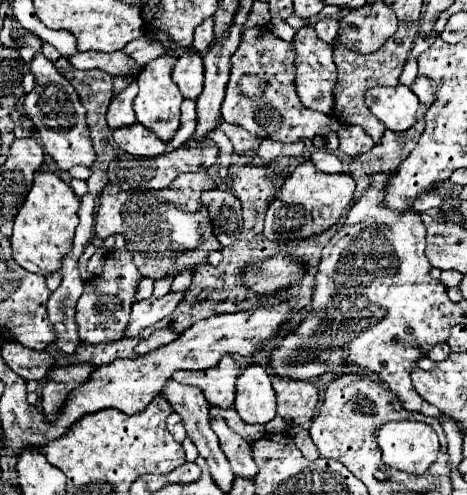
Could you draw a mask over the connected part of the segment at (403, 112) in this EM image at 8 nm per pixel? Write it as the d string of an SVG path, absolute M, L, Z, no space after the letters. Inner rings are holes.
M405 85L373 87L365 95L365 103L371 113L391 131L405 131L415 125L419 99Z

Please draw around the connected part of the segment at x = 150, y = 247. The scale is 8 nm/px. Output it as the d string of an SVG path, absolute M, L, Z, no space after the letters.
M107 185L101 195L99 195L99 207L95 211L95 235L101 239L107 239L109 235L123 235L127 241L127 249L139 255L133 255L137 269L141 271L143 277L149 279L161 279L167 273L177 273L181 269L187 267L195 267L199 261L205 261L207 255L211 251L221 249L219 241L215 239L213 231L211 231L211 223L207 221L207 217L203 213L187 213L175 207L177 195L175 193L165 193L165 189L155 191L155 189L147 189L147 191L125 191L121 187L115 185Z

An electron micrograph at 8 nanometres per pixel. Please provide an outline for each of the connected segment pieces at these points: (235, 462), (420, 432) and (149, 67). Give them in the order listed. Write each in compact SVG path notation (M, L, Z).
M211 417L209 425L215 431L215 435L219 437L219 445L223 449L227 461L231 463L233 473L237 477L253 479L257 475L257 465L251 457L251 445L243 437L239 437L235 431L231 431L223 417Z
M391 421L377 431L383 461L399 471L421 475L439 455L437 433L415 421Z
M171 55L157 57L157 59L149 61L137 75L137 83L139 83L139 93L135 97L137 121L141 125L145 125L147 129L151 129L153 133L157 133L157 137L165 143L169 143L171 137L175 137L175 133L179 129L179 113L181 113L179 107L183 101L179 87L171 79L171 71L173 71L175 61L177 61L177 57L171 57Z

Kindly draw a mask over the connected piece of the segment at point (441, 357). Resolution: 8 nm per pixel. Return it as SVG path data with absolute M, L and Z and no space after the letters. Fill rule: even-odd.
M437 343L429 353L427 353L427 357L431 357L433 361L445 361L447 357L449 357L449 347L447 347L447 343Z

